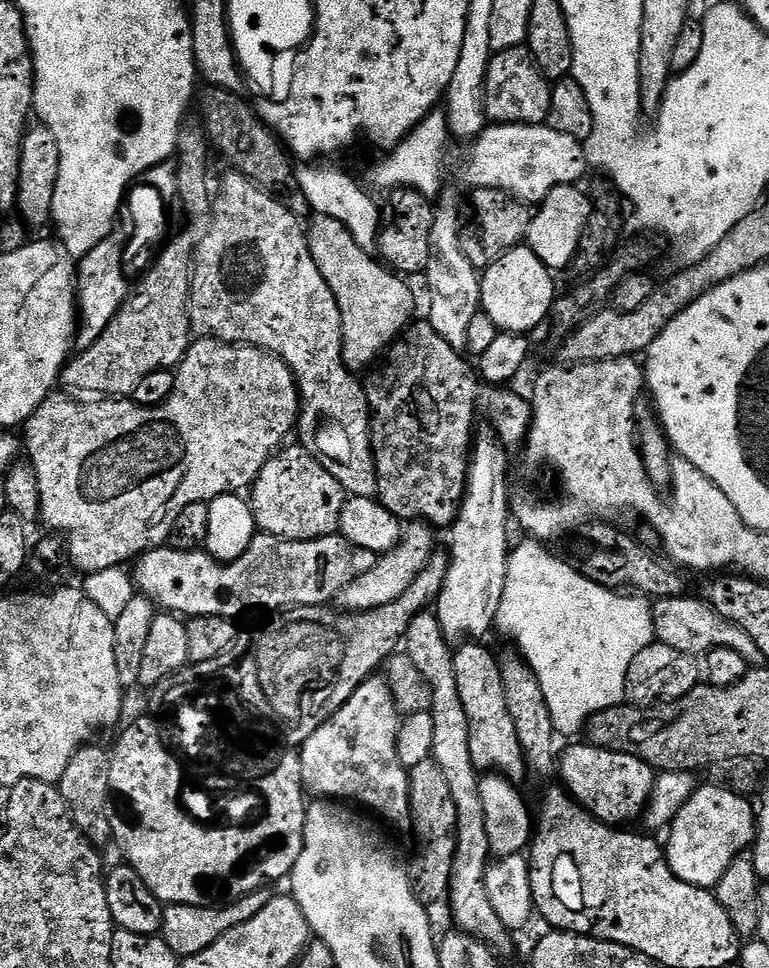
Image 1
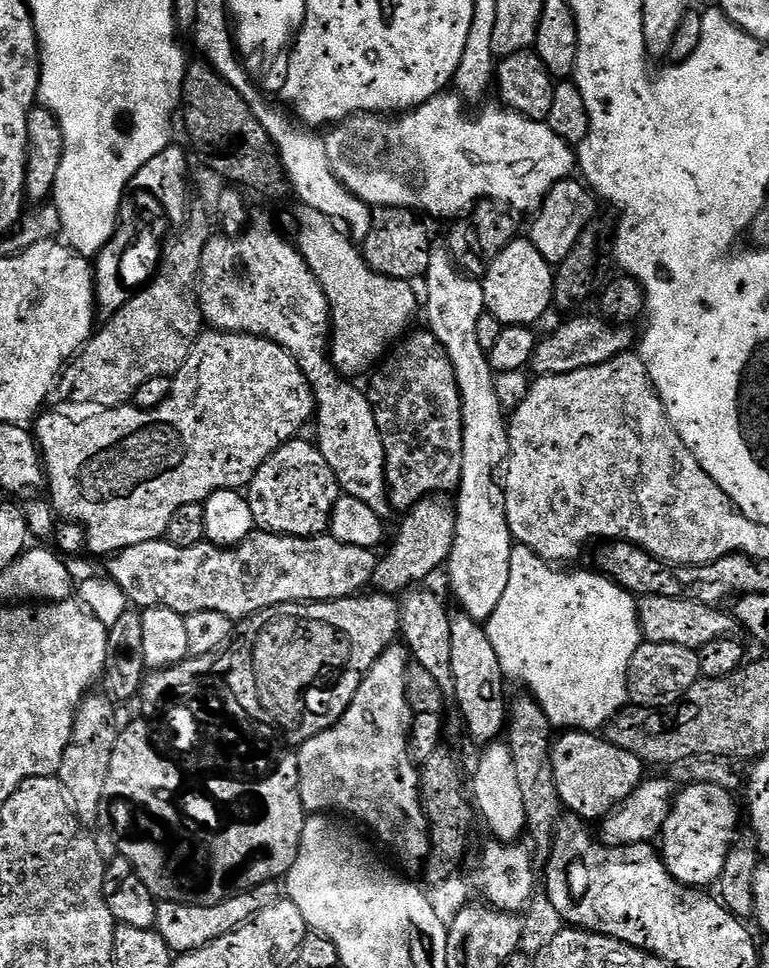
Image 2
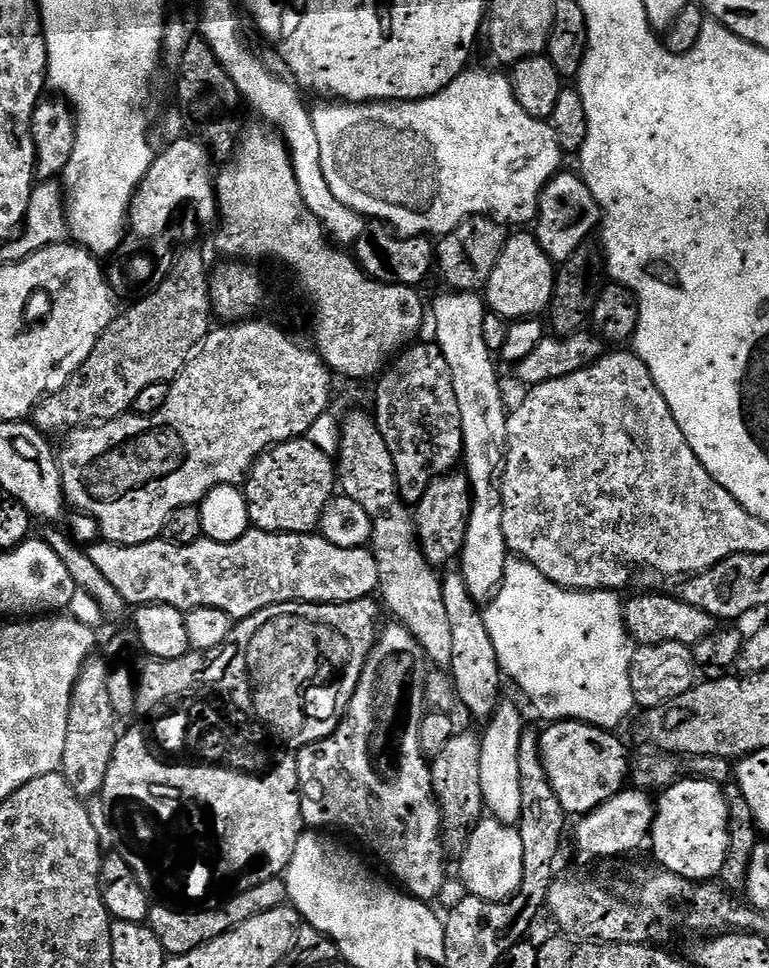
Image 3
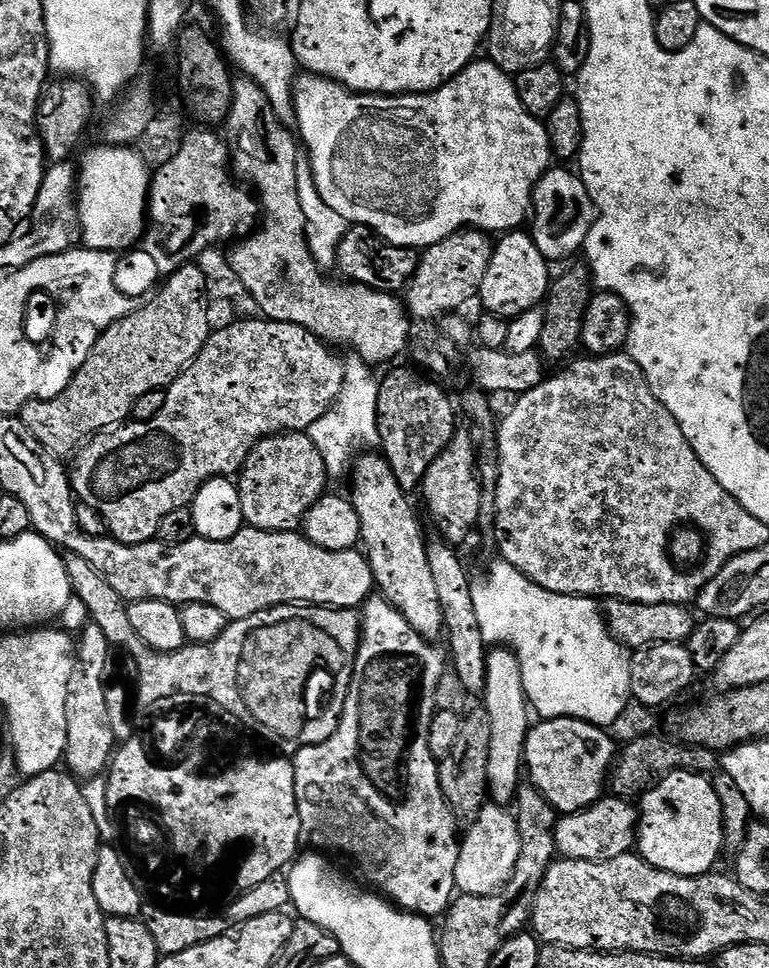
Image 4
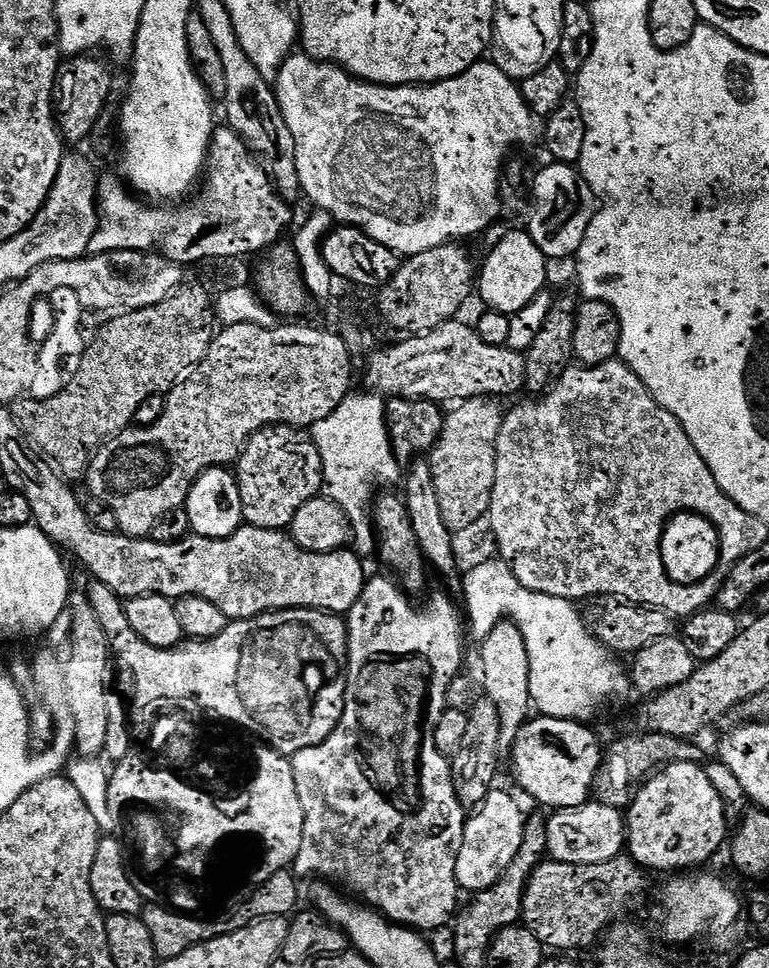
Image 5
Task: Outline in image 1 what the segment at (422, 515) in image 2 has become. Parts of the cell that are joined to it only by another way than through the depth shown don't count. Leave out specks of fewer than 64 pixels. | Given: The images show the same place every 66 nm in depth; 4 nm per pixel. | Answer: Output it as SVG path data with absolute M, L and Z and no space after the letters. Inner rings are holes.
M423 522L409 523L403 529L400 543L396 547L383 553L377 559L376 565L370 570L366 570L366 574L354 578L354 582L350 582L350 586L346 586L336 595L335 607L342 612L365 612L374 610L378 606L386 606L390 602L402 598L402 594L406 594L406 589L413 584L414 578L418 578L418 574L422 574L422 570L433 552L437 551L438 544L436 544L435 535L437 536L437 533Z

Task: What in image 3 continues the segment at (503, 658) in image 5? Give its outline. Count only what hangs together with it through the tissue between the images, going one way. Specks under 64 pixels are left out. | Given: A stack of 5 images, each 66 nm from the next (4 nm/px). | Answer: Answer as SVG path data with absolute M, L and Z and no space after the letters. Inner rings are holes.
M501 702L480 736L482 750L482 798L487 815L503 824L519 825L522 812L522 778L518 775L518 746L526 721L514 705Z

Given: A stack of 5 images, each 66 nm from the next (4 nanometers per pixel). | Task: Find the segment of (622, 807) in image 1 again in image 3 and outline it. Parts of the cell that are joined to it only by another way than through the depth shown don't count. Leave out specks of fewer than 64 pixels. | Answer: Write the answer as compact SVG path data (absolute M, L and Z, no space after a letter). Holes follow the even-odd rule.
M558 720L540 732L540 757L550 786L562 802L565 813L579 818L625 791L630 752L612 730L595 728L581 720Z

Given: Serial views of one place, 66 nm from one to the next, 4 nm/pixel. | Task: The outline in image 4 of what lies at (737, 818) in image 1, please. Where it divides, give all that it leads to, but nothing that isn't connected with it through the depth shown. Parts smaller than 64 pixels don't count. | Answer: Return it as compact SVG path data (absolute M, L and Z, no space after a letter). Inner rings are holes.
M678 771L653 784L638 800L638 823L635 847L650 866L679 876L701 876L717 867L716 859L724 852L722 807L713 781L693 772Z

